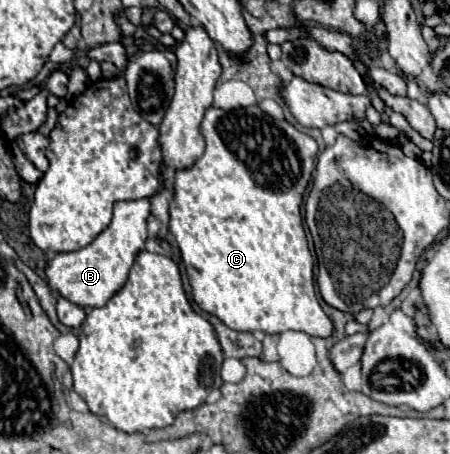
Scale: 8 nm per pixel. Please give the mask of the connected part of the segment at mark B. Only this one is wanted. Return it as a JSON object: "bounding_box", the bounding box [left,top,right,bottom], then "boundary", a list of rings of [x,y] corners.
{"bounding_box":[46,201,150,307],"boundary":[[[118,201],[114,205],[112,223],[86,247],[68,253],[56,253],[46,265],[48,285],[56,295],[72,299],[80,307],[104,307],[128,279],[128,271],[148,239],[146,219],[150,215],[150,201]]]}

